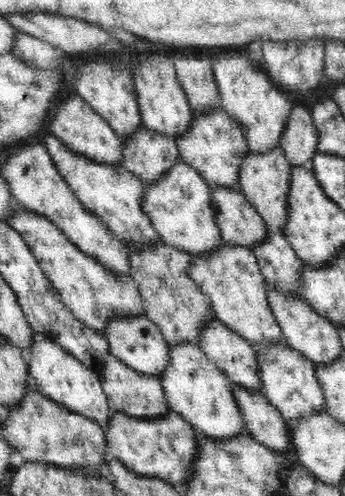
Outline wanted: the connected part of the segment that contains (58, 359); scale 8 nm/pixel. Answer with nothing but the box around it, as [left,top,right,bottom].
[26,332,114,429]

